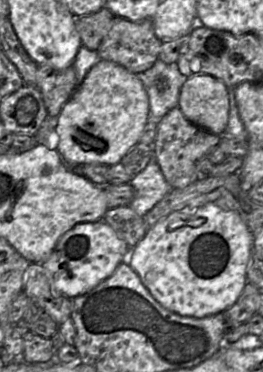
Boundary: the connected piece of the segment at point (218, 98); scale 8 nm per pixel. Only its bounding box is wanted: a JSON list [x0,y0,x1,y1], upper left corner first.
[177,74,229,135]

